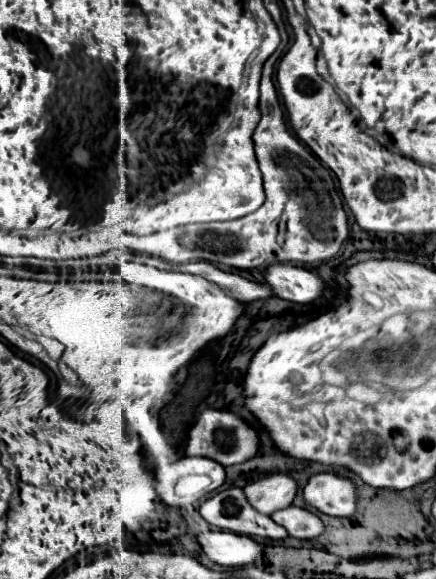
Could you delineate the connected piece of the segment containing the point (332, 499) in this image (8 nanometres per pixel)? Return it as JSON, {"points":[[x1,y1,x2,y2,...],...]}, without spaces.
{"points":[[332,473,312,475,302,489,302,497,308,505,324,515,350,517,356,511,356,489,346,477,336,477]]}

